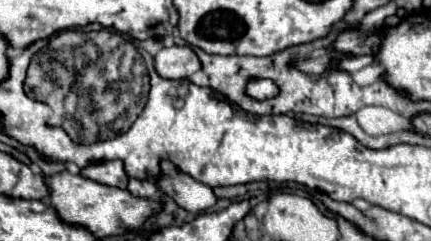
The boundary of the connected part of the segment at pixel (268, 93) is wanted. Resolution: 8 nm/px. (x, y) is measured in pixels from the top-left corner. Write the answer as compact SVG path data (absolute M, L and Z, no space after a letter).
M253 79L253 81L247 83L245 93L247 93L251 99L265 101L265 99L277 97L277 95L279 95L279 87L277 87L277 83L271 81L271 79Z

